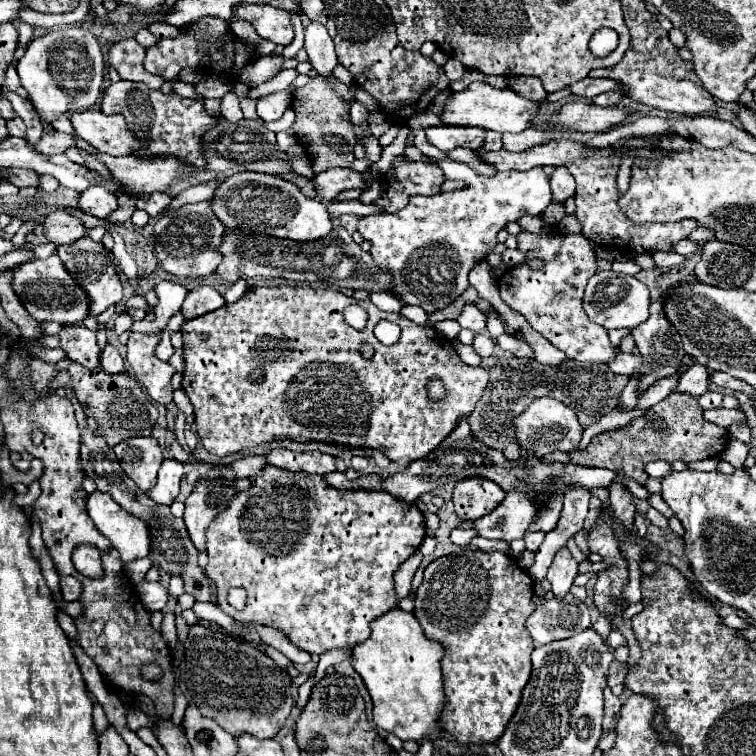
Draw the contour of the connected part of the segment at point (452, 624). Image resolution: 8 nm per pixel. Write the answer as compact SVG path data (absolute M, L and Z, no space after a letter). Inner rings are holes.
M462 550L458 554L450 554L434 560L424 570L424 582L416 590L414 616L422 624L428 640L436 640L436 626L456 632L456 634L440 634L440 644L444 646L442 676L444 676L444 692L448 700L446 706L448 712L442 714L442 728L450 732L458 742L464 744L496 742L504 732L504 726L512 718L520 702L522 686L528 682L532 670L530 652L534 650L534 642L524 628L526 618L534 610L530 604L532 596L534 596L534 580L516 562L512 562L510 556L502 552L486 554L482 550Z

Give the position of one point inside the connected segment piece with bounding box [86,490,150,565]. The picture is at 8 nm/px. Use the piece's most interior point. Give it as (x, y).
(128, 535)

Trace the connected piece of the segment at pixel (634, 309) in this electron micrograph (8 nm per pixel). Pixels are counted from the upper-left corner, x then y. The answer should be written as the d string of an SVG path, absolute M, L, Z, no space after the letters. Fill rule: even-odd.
M606 270L596 272L586 286L584 292L584 310L588 318L604 328L636 328L640 322L648 318L648 306L650 306L650 290L646 284L638 282L634 276Z

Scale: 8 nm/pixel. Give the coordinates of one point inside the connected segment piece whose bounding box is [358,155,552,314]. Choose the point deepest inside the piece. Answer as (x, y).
(431, 245)

